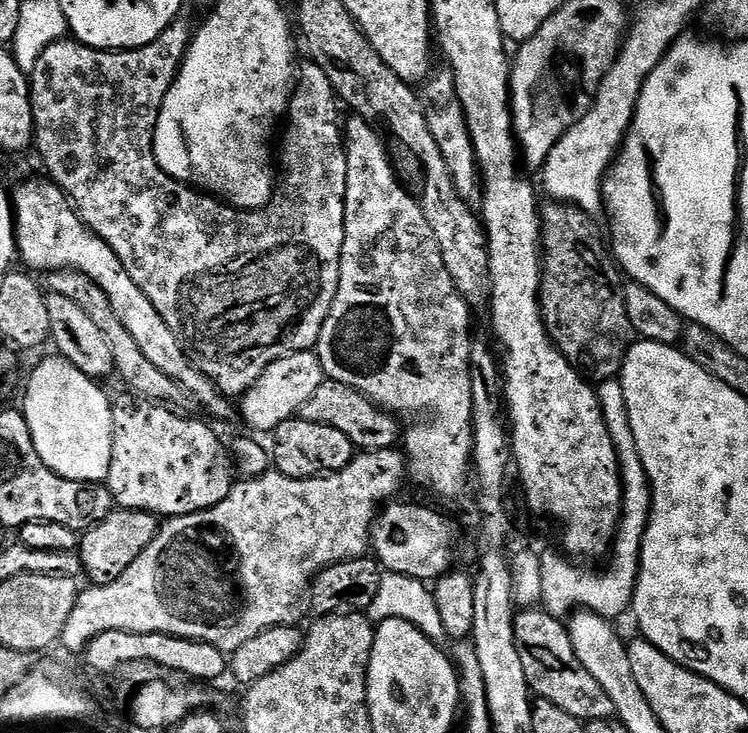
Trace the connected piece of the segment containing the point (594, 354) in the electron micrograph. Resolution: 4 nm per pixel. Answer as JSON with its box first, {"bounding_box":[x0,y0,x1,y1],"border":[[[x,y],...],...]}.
{"bounding_box":[540,202,634,382],"border":[[[548,202],[540,208],[540,313],[544,315],[548,337],[569,364],[585,377],[603,382],[619,377],[628,349],[634,343],[634,333],[626,314],[621,269],[592,220],[595,219],[589,213],[574,204]]]}

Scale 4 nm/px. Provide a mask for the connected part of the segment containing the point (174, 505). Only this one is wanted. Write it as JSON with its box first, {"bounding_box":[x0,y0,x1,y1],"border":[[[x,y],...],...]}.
{"bounding_box":[106,394,234,518],"border":[[[135,394],[123,395],[116,396],[112,405],[113,454],[106,487],[112,492],[113,501],[130,512],[150,512],[157,518],[171,518],[201,512],[225,500],[234,483],[234,461],[215,430],[200,420],[187,420],[155,400],[145,400]]]}

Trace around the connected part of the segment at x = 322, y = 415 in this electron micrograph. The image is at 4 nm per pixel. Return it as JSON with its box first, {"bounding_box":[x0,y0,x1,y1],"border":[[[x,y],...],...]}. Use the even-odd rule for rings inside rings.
{"bounding_box":[298,379,401,452],"border":[[[325,379],[306,406],[302,406],[298,413],[299,419],[306,422],[318,422],[322,426],[334,426],[341,434],[346,434],[350,442],[357,448],[366,452],[377,452],[383,448],[396,448],[401,437],[401,429],[396,429],[397,421],[384,409],[363,396],[358,390],[346,386],[337,380]]]}

